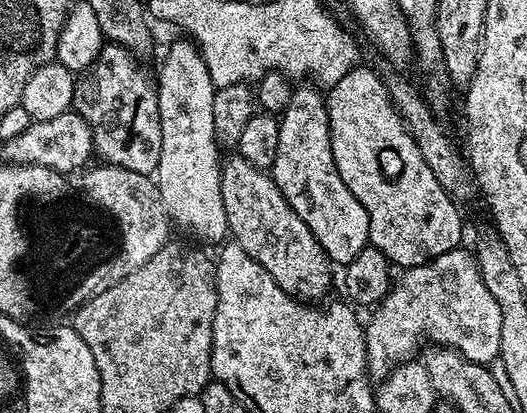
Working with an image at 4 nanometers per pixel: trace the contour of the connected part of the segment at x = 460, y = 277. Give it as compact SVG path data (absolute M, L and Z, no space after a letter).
M460 246L449 250L445 254L441 254L437 258L433 258L428 264L422 264L416 268L408 268L402 273L403 277L394 281L393 287L387 292L387 297L379 301L377 307L370 313L371 321L366 321L365 331L367 333L367 375L371 378L382 378L390 374L392 368L410 361L411 356L415 351L420 351L419 343L422 342L423 336L428 336L431 342L444 348L455 348L467 360L472 360L474 364L490 365L493 360L498 357L499 347L501 346L501 306L497 306L497 301L494 300L493 294L489 294L489 290L485 287L483 275L479 269L479 264L476 262L474 255L470 251L466 252L466 247Z

